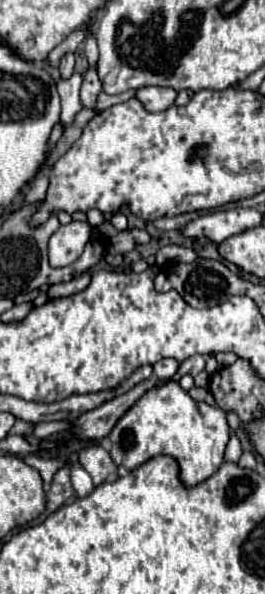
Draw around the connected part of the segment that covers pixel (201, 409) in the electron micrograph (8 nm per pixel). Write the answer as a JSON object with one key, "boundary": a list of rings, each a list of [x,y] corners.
{"boundary":[[[164,380],[148,390],[112,428],[110,456],[118,466],[128,470],[138,468],[146,460],[168,454],[180,464],[180,478],[186,486],[196,486],[210,478],[224,458],[224,448],[230,438],[226,412],[206,402],[196,402],[178,382]]]}

